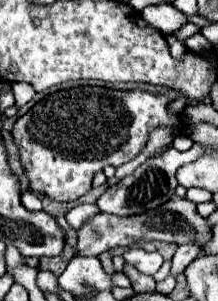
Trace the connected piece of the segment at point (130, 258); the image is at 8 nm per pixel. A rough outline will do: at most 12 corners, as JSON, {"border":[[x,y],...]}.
{"border":[[124,252],[126,264],[154,276],[164,262],[160,252]]}

